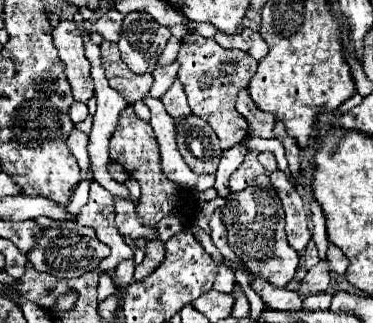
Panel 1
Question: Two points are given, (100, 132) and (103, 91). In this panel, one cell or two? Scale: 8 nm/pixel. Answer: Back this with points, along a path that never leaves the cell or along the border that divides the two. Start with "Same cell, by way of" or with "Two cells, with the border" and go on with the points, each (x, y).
Same cell, by way of (110, 103)

